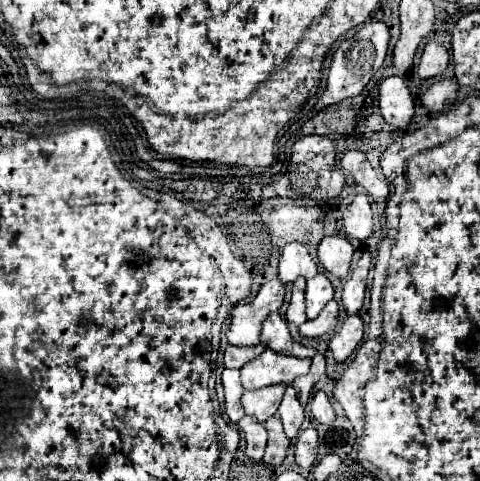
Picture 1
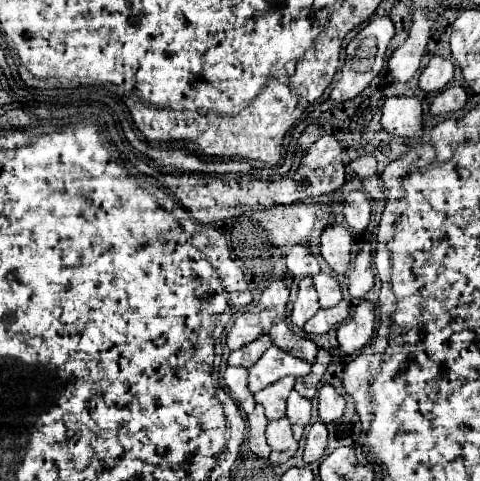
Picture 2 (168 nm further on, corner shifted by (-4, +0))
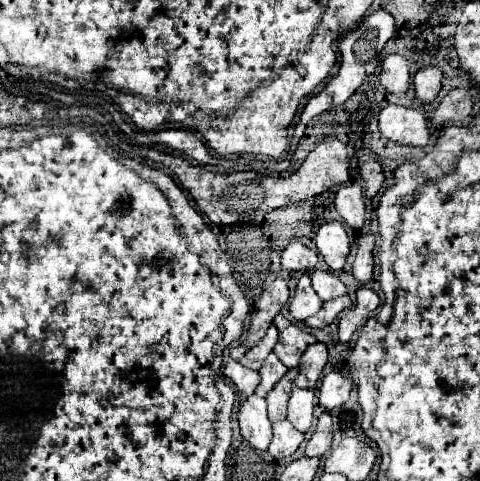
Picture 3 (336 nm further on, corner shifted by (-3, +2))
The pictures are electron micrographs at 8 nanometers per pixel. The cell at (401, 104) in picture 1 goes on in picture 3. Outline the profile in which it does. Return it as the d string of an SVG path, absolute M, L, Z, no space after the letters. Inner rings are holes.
M390 104L380 112L378 126L382 136L406 146L426 146L430 138L424 114L414 108Z

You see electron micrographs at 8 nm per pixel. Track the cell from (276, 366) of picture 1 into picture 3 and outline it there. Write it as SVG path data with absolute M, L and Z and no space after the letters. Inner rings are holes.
M270 352L268 358L264 360L262 368L260 368L262 380L260 380L260 384L256 386L256 394L258 394L258 396L266 396L266 394L274 388L274 384L284 376L284 372L288 372L288 368L278 360L278 356L276 356L274 352Z

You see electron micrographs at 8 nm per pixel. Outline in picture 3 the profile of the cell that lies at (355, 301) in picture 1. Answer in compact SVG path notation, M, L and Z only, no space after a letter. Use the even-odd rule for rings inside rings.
M372 234L360 235L352 274L358 282L366 284L372 278L372 270L374 270L374 236Z

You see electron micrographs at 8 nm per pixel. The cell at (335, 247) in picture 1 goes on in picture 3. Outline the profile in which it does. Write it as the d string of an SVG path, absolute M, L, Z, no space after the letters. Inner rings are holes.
M326 222L316 232L316 246L330 270L342 270L350 252L350 242L340 222Z

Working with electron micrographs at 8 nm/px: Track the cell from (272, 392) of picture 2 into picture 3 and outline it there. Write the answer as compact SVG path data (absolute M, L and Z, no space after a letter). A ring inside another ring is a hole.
M290 368L282 380L270 390L270 394L266 396L268 400L268 416L272 422L280 422L286 418L286 408L288 408L288 398L294 386L294 378L298 374L298 368Z

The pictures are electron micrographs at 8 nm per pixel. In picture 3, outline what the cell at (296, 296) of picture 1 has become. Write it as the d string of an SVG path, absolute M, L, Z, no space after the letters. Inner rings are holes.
M304 274L300 280L298 280L298 286L296 286L296 292L294 292L294 298L290 302L290 314L296 318L296 320L306 320L310 316L314 316L314 312L318 312L322 308L322 300L318 298L318 294L314 292L312 284L310 284L310 276Z

